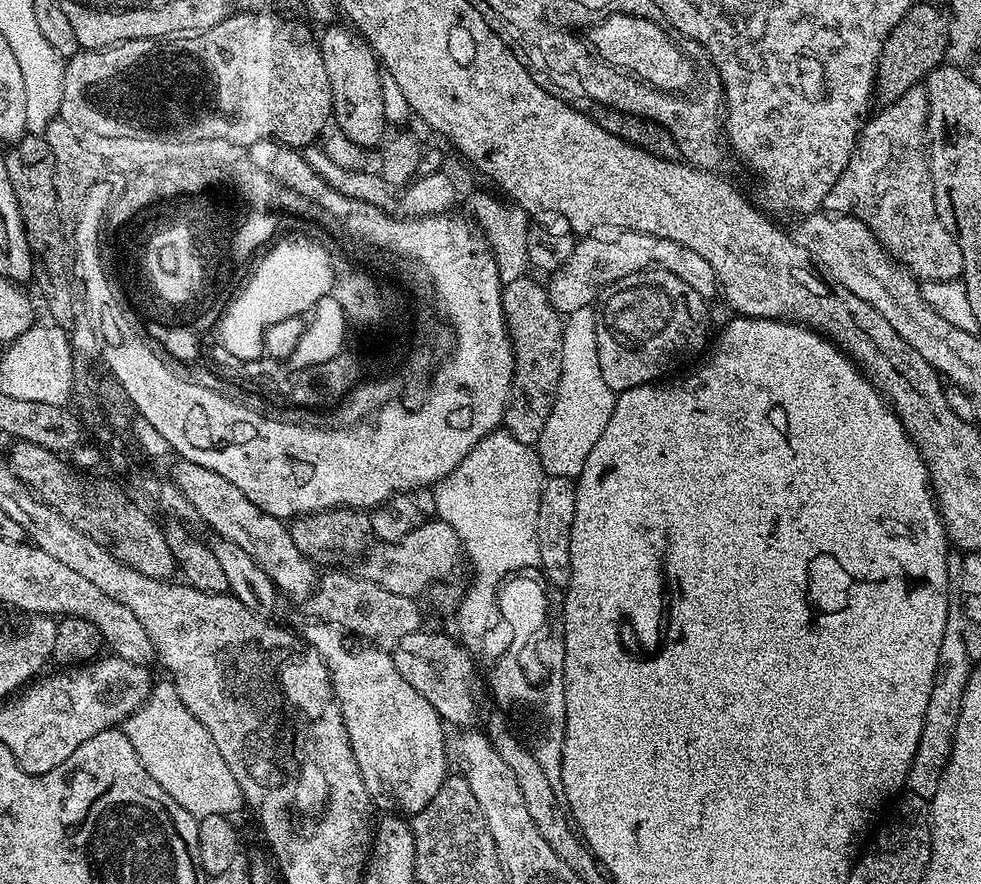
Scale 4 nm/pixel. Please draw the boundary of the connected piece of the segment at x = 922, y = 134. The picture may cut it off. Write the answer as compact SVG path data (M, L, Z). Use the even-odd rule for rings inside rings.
M917 86L906 90L893 102L883 105L881 112L872 121L865 123L862 135L857 139L852 157L842 170L838 182L826 194L823 207L832 214L850 214L861 220L880 240L881 244L916 275L916 279L958 280L963 277L962 250L954 242L954 234L942 226L938 210L934 206L934 186L928 169L928 149L926 129L928 127L928 90Z

